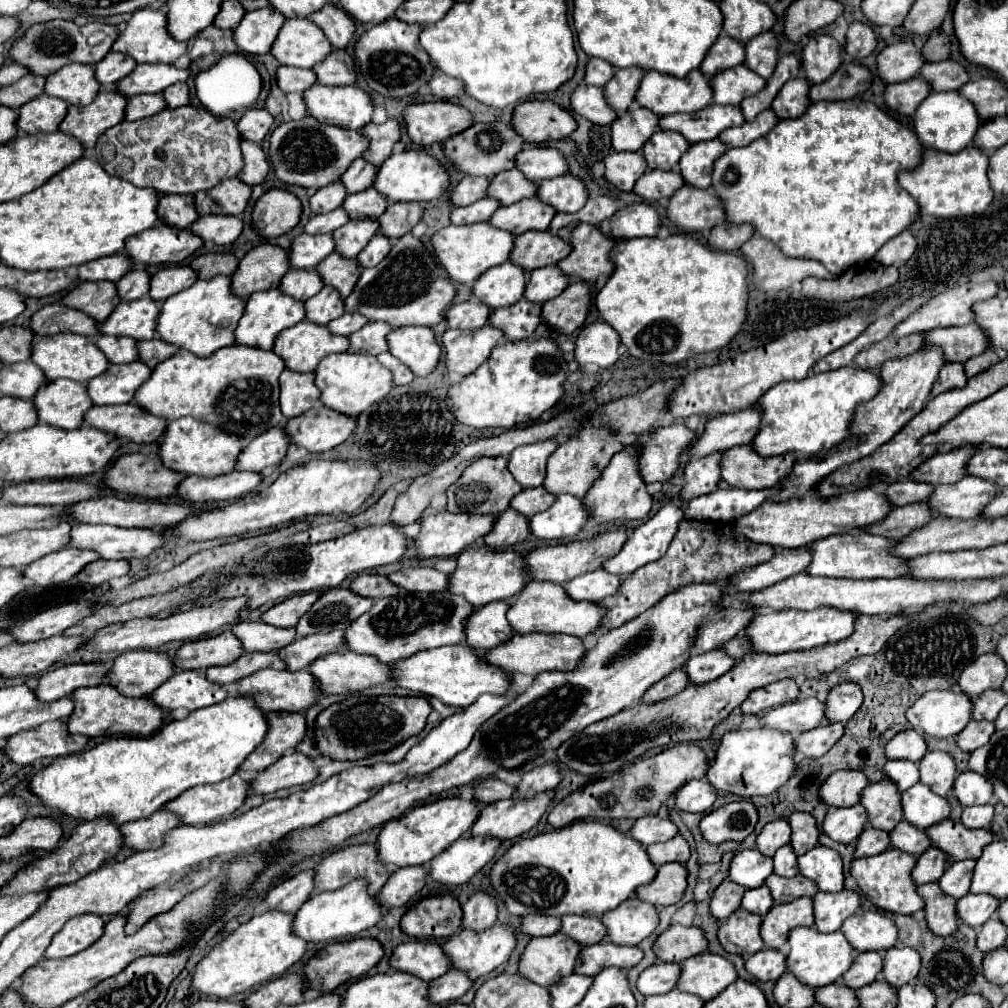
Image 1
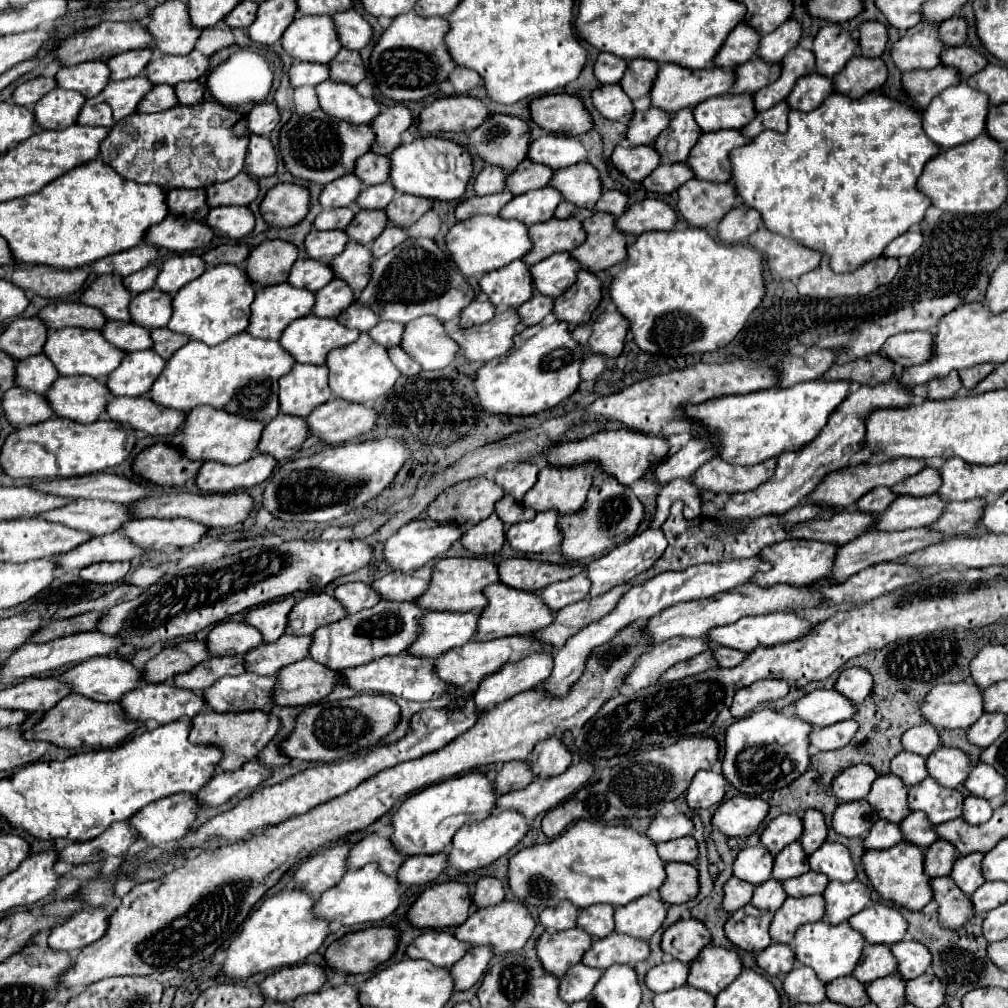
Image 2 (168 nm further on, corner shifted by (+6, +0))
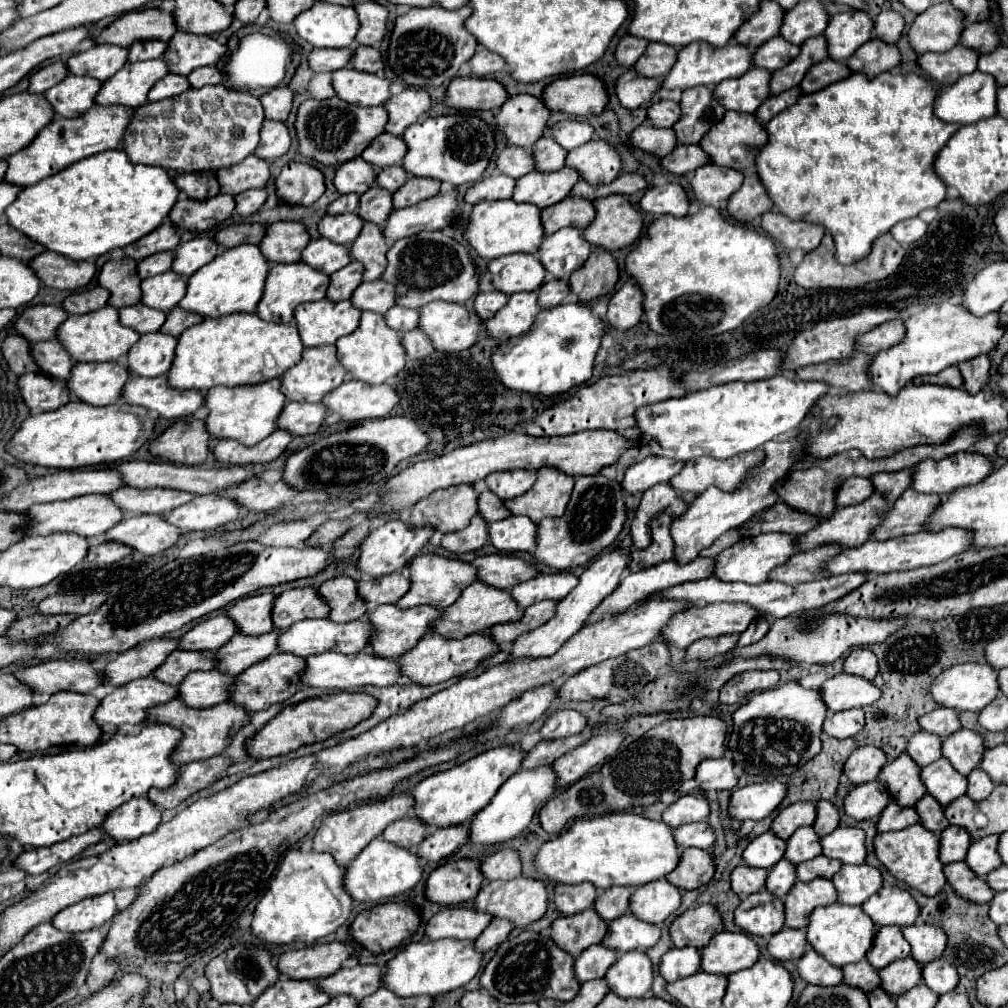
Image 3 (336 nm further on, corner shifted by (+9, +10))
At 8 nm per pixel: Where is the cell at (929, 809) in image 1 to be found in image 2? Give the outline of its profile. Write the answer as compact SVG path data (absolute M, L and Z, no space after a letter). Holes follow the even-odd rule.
M930 776L916 786L910 786L908 792L910 812L924 812L932 824L942 824L958 818L962 814L962 800L964 796L960 790L942 788Z

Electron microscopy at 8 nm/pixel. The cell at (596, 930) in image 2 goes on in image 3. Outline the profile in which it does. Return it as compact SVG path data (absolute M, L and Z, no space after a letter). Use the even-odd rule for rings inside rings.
M621 886L621 888L607 888L605 892L601 892L595 900L595 910L599 912L599 916L603 916L603 920L615 920L623 914L629 912L629 898L633 894L633 888L629 886Z

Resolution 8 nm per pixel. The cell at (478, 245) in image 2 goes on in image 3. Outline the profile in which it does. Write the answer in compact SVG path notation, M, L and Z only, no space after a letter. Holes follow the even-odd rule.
M515 200L479 202L477 206L473 206L471 220L465 230L465 238L469 240L469 244L485 260L493 260L515 252L535 254L541 246L543 236L545 236L545 230L541 224L541 210L535 204L527 204L527 202L521 204Z

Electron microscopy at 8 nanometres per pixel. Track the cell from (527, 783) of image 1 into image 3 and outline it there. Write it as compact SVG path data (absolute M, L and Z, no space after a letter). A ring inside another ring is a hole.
M559 710L551 714L539 730L543 740L555 740L579 734L587 726L587 718L577 710Z

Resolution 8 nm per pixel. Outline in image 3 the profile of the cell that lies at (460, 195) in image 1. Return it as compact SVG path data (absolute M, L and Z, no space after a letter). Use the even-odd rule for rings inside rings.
M509 146L497 158L497 168L507 176L521 178L521 176L535 170L533 152L529 152L525 148L519 148L519 146Z

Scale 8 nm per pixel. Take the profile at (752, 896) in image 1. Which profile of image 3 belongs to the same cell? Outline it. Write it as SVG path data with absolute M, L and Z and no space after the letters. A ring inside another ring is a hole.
M783 858L781 862L777 862L771 870L769 870L769 876L767 876L767 884L765 888L769 892L773 892L775 896L783 898L791 886L797 882L797 866L791 864L787 858Z

